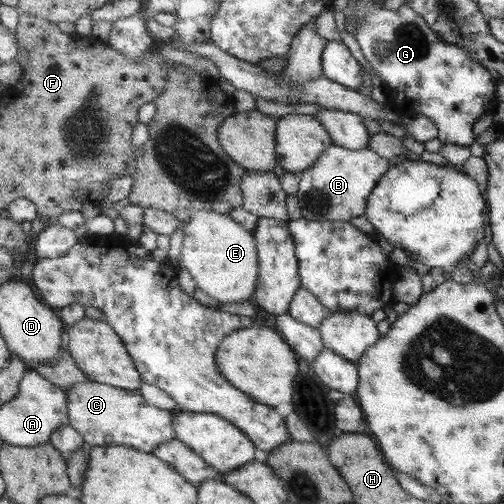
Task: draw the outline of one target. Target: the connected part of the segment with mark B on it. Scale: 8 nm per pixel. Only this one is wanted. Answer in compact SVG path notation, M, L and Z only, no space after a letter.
M333 146L327 150L318 162L300 175L298 202L301 214L307 220L347 221L365 215L369 195L372 194L381 178L390 169L391 164L377 152L370 150L348 150Z

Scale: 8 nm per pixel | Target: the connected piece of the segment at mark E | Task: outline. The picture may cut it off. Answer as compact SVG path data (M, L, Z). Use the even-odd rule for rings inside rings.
M211 210L195 213L193 218L183 225L185 238L181 265L192 275L197 287L219 303L253 302L260 272L259 252L253 232L239 224L233 217Z

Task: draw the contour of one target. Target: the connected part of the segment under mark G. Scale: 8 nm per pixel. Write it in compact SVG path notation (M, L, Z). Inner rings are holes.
M407 3L399 9L375 5L362 18L354 38L383 81L386 91L393 88L397 92L405 92L407 102L415 100L413 110L437 125L437 137L442 145L470 147L475 143L475 122L485 114L493 114L499 104L497 82L491 71L471 59L464 49L448 44Z

